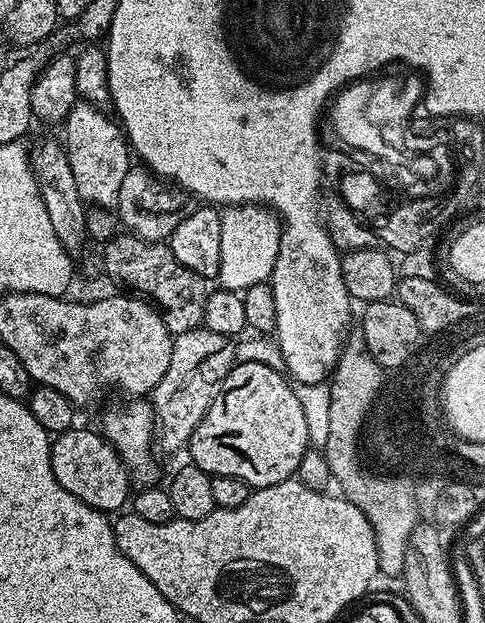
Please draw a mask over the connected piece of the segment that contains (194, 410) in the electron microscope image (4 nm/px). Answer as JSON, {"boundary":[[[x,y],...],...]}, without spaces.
{"boundary":[[[198,329],[174,338],[171,365],[167,365],[163,381],[159,381],[151,392],[155,447],[160,454],[162,451],[165,455],[173,455],[176,451],[184,452],[188,448],[190,437],[203,421],[207,409],[211,409],[211,401],[233,366],[235,343],[230,336]]]}

